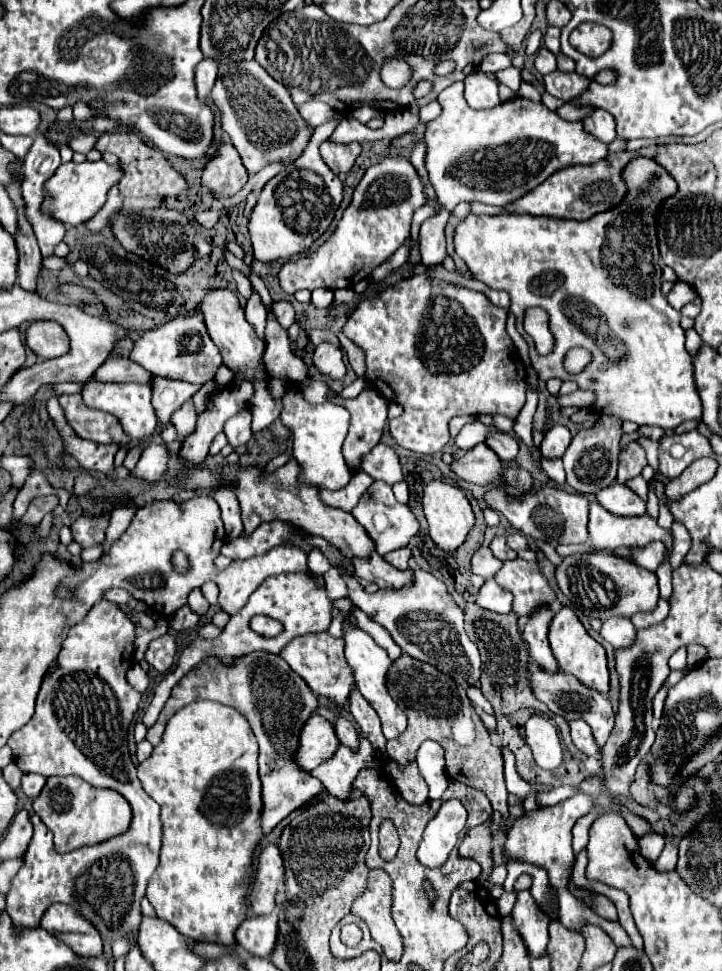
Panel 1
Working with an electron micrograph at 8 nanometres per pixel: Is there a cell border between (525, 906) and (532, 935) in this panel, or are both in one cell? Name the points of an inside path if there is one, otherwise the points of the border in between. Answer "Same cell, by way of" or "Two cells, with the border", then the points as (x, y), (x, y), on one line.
Same cell, by way of (531, 921)

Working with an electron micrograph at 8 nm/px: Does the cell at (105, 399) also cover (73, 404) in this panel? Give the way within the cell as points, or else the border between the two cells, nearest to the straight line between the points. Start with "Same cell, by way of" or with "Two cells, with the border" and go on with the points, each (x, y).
Two cells, with the border (81, 393), (84, 404), (89, 408), (108, 412), (116, 416), (123, 427), (124, 433), (130, 438), (132, 443)

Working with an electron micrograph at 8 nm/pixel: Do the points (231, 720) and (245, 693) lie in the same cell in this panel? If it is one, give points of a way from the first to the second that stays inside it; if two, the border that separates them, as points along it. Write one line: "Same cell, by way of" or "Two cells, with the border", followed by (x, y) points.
Two cells, with the border (178, 712), (181, 708), (198, 701), (215, 701), (219, 704), (236, 708), (247, 719), (257, 737), (258, 768)

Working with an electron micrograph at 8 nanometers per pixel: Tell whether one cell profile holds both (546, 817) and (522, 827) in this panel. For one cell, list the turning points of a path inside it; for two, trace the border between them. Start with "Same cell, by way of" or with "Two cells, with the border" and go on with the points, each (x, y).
Same cell, by way of (534, 828)

